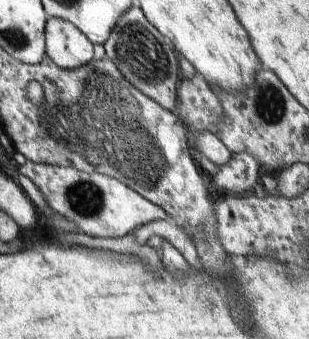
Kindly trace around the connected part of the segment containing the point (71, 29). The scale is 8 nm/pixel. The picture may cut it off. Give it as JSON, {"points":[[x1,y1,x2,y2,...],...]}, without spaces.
{"points":[[50,17,47,35,49,57,57,66,72,71,93,60,94,44,72,22]]}

